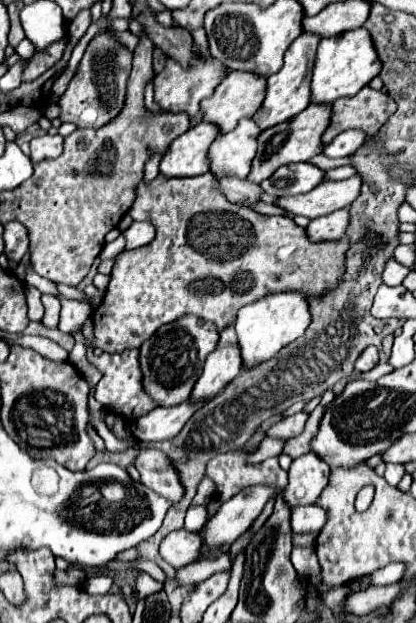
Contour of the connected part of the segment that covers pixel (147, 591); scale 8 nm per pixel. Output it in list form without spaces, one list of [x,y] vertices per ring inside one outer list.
[[[140,573],[137,576],[135,584],[135,599],[140,601],[140,599],[146,598],[148,595],[157,593],[163,590],[164,583],[154,580],[151,576],[146,573]]]

